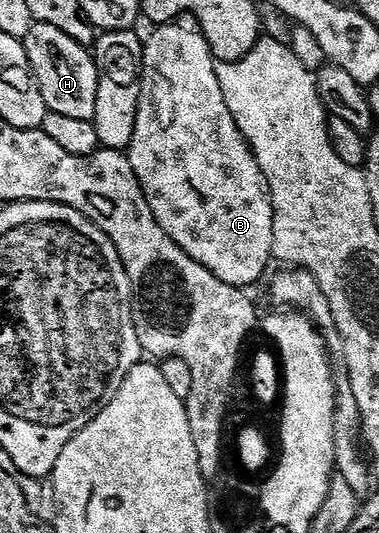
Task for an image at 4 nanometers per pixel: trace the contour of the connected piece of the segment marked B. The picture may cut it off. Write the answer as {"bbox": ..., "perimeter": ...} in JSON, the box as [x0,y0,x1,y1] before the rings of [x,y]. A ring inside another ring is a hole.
{"bbox":[127,21,271,289],"perimeter":[[[170,21],[158,26],[146,43],[144,40],[139,55],[137,115],[127,148],[129,170],[153,222],[181,252],[206,267],[219,281],[249,289],[252,283],[262,282],[271,263],[271,215],[266,185],[249,146],[221,99],[208,43],[192,26],[177,25]]]}

